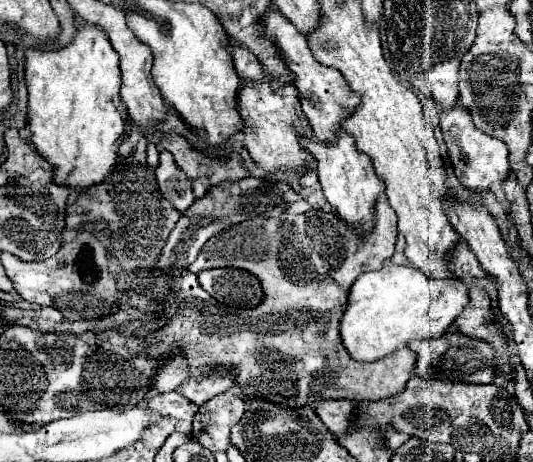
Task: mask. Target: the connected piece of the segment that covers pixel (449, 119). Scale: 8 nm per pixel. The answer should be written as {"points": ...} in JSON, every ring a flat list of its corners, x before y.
{"points":[[456,105,454,111,444,111,440,115,440,129,444,135,444,143,448,147,452,169,468,191,476,191,476,195,486,193,488,189,492,189,494,183,500,183,510,175,508,147,500,139,488,137,484,131,478,131,474,123,470,123,466,109,462,109,460,105]]}

